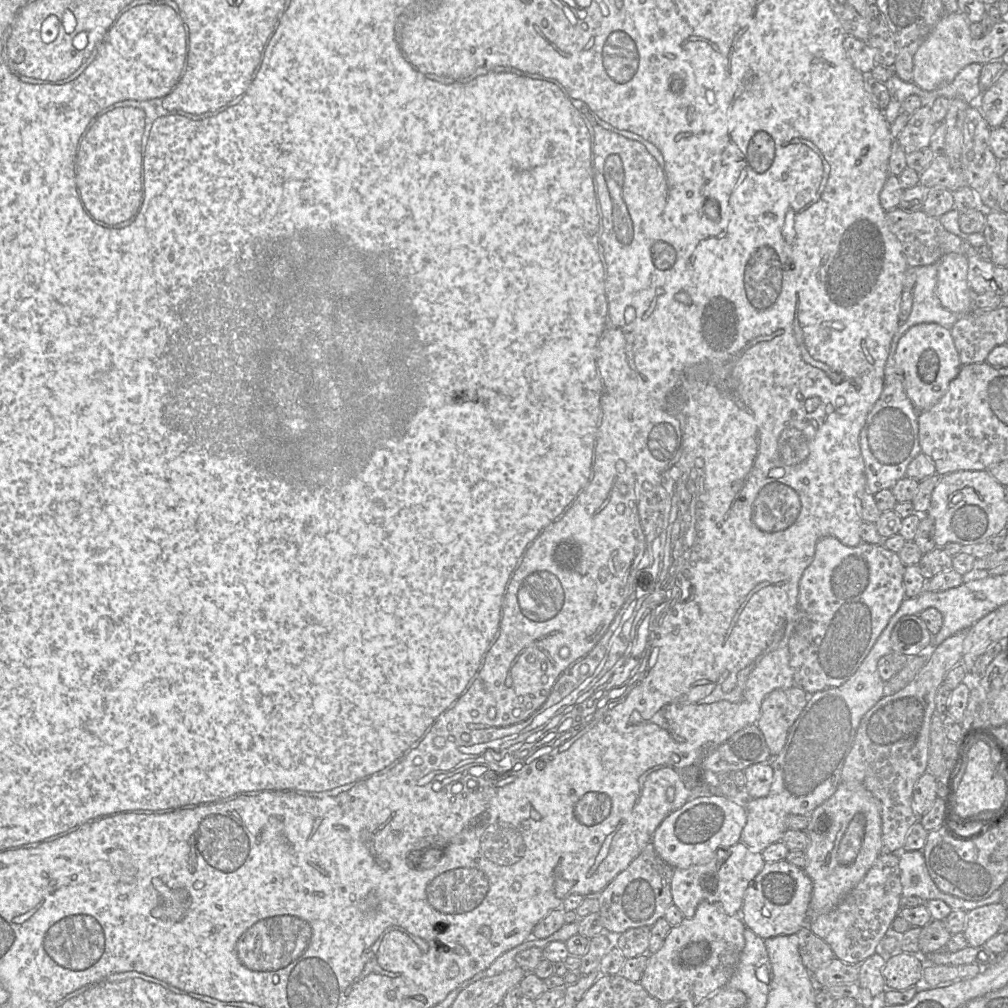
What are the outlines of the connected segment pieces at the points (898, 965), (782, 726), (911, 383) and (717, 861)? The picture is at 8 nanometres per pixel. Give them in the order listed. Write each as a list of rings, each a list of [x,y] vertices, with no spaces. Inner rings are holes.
[[[898,952],[888,957],[882,974],[886,988],[907,990],[922,979],[925,958],[920,954]]]
[[[793,685],[775,689],[764,698],[757,726],[764,735],[771,757],[782,751],[789,730],[805,708],[810,695]]]
[[[939,324],[914,325],[900,338],[897,344],[895,370],[902,377],[905,392],[918,412],[929,409],[943,397],[961,367],[951,329],[944,328]]]
[[[739,841],[728,849],[719,849],[715,857],[706,864],[674,868],[671,881],[673,904],[682,912],[684,918],[694,917],[696,908],[702,901],[709,902],[728,915],[740,916],[745,891],[764,864],[761,853],[752,852]]]

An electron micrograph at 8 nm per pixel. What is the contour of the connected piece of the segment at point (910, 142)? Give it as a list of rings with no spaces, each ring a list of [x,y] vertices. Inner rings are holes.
[[[923,105],[910,116],[897,141],[906,154],[927,148],[938,124],[931,107]]]

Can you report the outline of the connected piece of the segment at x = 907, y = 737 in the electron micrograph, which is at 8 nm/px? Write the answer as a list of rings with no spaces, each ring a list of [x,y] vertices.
[[[960,631],[928,651],[925,666],[916,677],[903,689],[883,696],[861,719],[853,746],[845,759],[841,770],[842,782],[858,783],[879,801],[881,809],[883,852],[902,851],[906,836],[919,817],[913,809],[913,790],[918,779],[927,771],[929,757],[930,724],[936,713],[936,694],[943,684],[947,673],[962,662],[970,650],[970,634]]]

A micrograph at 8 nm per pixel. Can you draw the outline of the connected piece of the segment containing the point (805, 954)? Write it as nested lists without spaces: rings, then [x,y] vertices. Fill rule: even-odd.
[[[808,925],[803,926],[798,932],[798,948],[804,966],[810,973],[835,958],[831,947],[820,937],[815,935]]]

